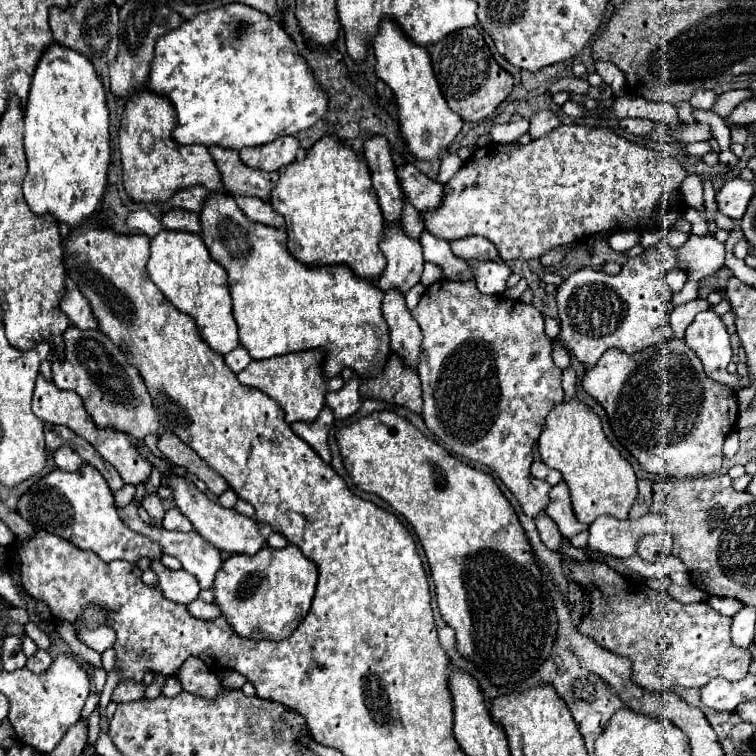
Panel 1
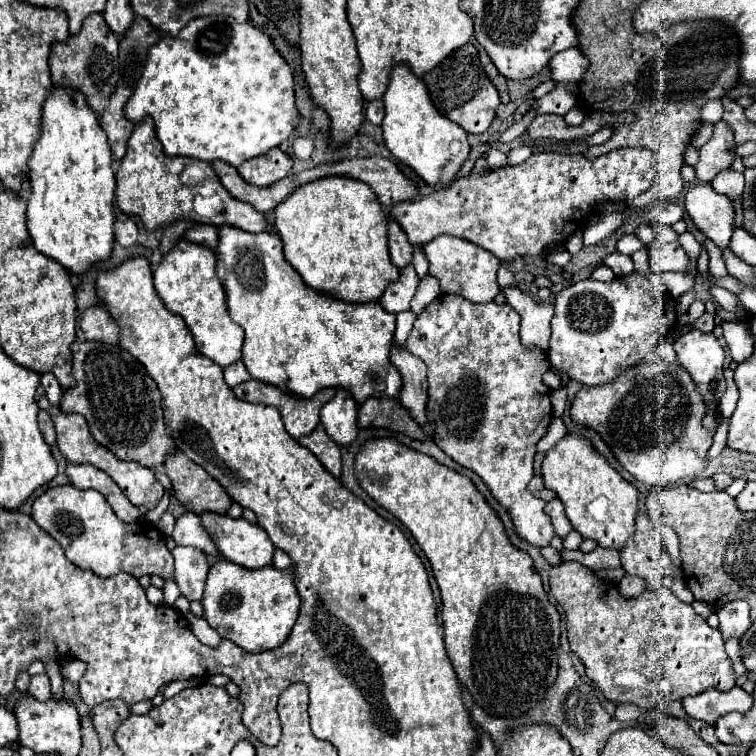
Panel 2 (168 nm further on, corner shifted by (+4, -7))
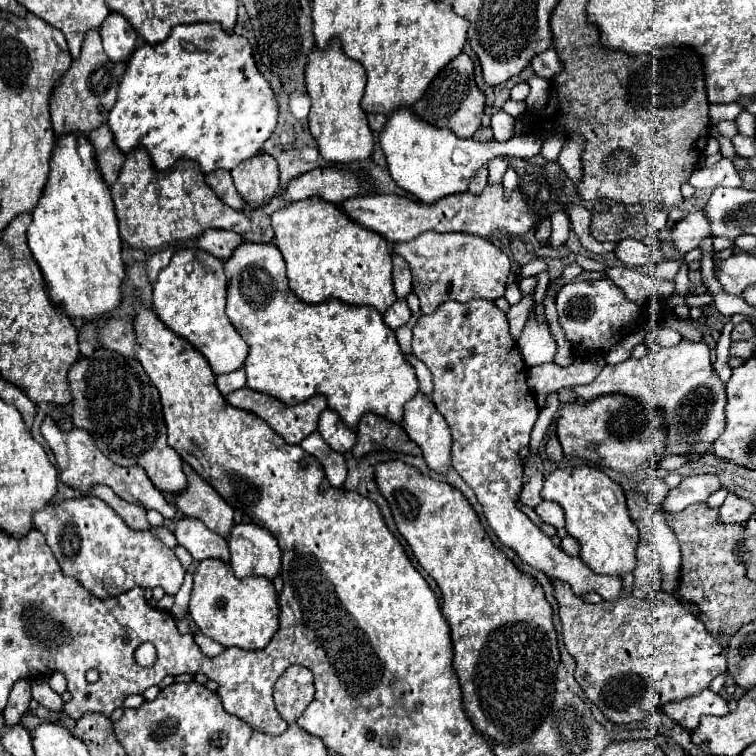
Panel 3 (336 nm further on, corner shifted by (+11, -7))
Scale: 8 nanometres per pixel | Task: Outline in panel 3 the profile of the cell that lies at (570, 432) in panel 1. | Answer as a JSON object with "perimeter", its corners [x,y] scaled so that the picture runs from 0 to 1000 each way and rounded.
{"perimeter":[[[741,615],[730,626],[722,628],[717,657],[725,663],[735,663],[746,673],[749,684],[749,702],[765,713],[767,718],[767,739],[788,758],[799,761],[817,761],[817,758],[833,758],[841,747],[841,721],[844,721],[844,700],[836,692],[828,671],[828,655],[825,647],[807,634],[799,623],[778,618],[778,615]]]}

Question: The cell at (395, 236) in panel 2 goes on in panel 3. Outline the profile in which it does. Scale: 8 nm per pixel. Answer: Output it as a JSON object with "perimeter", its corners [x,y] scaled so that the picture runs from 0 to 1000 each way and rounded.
{"perimeter":[[[519,337],[519,369],[521,369],[521,385],[526,396],[537,396],[537,390],[545,382],[545,364],[540,348],[529,337]]]}

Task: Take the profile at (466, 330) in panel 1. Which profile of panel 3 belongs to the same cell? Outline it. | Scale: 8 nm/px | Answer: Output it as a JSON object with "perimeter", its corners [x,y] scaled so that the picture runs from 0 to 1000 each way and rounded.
{"perimeter":[[[630,396],[619,401],[590,398],[574,414],[558,417],[556,425],[545,435],[545,467],[563,480],[571,493],[571,530],[579,546],[590,554],[598,570],[598,618],[608,626],[608,631],[627,647],[632,663],[640,671],[643,687],[659,713],[677,724],[685,737],[704,747],[706,753],[720,755],[728,766],[741,766],[754,771],[762,787],[772,787],[775,782],[788,782],[799,795],[815,795],[825,790],[825,771],[820,763],[791,761],[780,750],[775,750],[765,737],[751,737],[746,729],[733,724],[730,713],[701,689],[701,684],[688,673],[685,655],[690,649],[693,615],[685,597],[701,586],[704,565],[712,554],[714,538],[709,533],[706,520],[696,507],[696,483],[683,459],[683,448],[675,443],[672,419],[661,411],[651,398]]]}

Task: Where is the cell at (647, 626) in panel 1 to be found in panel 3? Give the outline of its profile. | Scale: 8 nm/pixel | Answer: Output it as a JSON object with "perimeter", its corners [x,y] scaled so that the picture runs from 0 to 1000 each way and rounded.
{"perimeter":[[[733,766],[733,787],[741,803],[743,843],[751,864],[762,872],[762,901],[772,911],[775,922],[799,943],[810,956],[836,956],[854,951],[865,938],[884,927],[923,919],[934,911],[944,896],[960,888],[960,861],[934,835],[931,824],[907,808],[897,792],[873,782],[865,792],[844,792],[839,787],[823,790],[812,798],[796,795],[780,800],[770,795],[751,771]]]}

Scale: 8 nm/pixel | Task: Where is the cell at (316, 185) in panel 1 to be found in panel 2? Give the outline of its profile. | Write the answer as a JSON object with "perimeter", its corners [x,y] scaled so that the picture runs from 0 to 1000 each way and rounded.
{"perimeter":[[[454,234],[422,237],[396,247],[361,282],[377,343],[409,382],[480,401],[501,398],[512,377],[528,369],[512,327],[512,284],[483,242]]]}

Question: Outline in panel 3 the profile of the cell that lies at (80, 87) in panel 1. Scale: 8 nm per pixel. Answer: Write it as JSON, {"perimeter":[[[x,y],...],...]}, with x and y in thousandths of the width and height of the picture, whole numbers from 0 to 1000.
{"perimeter":[[[95,173],[95,176],[90,176],[90,179],[74,181],[71,197],[69,197],[69,208],[66,208],[63,239],[61,239],[61,247],[56,250],[56,258],[53,258],[53,263],[50,263],[45,279],[42,279],[42,295],[40,295],[37,306],[34,306],[34,316],[37,316],[37,327],[40,327],[42,337],[45,337],[50,353],[53,353],[53,358],[56,358],[56,366],[58,366],[58,372],[61,372],[61,380],[63,380],[63,388],[66,388],[69,398],[85,403],[87,414],[90,414],[95,422],[98,422],[98,419],[106,419],[106,422],[111,422],[111,425],[122,425],[122,422],[132,419],[135,414],[148,411],[151,406],[156,406],[156,401],[159,401],[159,372],[164,369],[164,345],[161,345],[161,337],[159,337],[159,335],[161,335],[161,316],[159,316],[159,311],[156,311],[156,290],[153,290],[153,284],[151,284],[151,279],[148,279],[146,250],[143,250],[143,245],[138,242],[138,234],[135,234],[135,229],[132,229],[132,224],[130,224],[130,216],[127,216],[127,202],[124,202],[122,187],[119,187],[114,179],[106,179],[106,176]]]}

